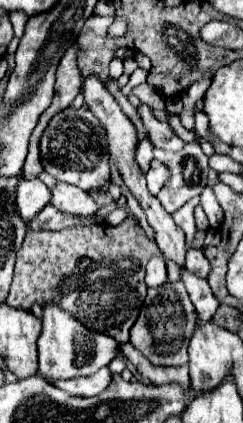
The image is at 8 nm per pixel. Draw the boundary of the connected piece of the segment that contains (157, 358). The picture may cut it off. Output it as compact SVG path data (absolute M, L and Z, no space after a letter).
M164 282L158 288L148 288L148 296L140 310L140 316L130 332L130 342L154 364L154 366L182 366L188 362L188 344L194 334L196 310L188 298L182 282Z

